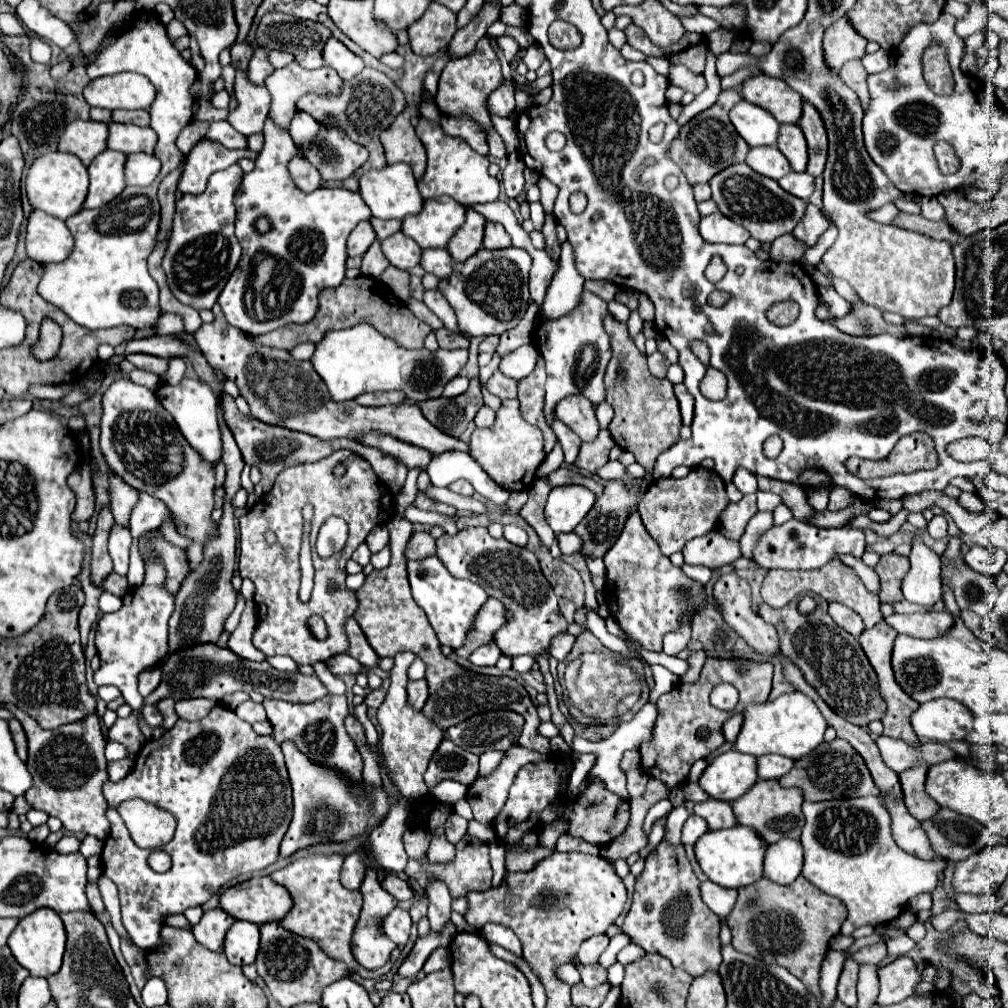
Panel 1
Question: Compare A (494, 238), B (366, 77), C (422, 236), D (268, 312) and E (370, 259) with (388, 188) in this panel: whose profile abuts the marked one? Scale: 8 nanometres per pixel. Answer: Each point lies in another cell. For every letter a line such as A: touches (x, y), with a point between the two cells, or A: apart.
A: apart
B: touches (367, 171)
C: touches (414, 213)
D: touches (365, 203)
E: apart

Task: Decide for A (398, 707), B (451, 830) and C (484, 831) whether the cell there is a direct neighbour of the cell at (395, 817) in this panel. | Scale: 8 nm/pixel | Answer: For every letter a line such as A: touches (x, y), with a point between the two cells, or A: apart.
A: touches (407, 799)
B: apart
C: apart

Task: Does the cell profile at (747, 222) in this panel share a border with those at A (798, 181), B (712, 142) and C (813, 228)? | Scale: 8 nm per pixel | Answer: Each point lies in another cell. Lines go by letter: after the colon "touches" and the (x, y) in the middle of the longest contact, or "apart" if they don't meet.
A: touches (790, 193)
B: touches (724, 168)
C: touches (801, 217)

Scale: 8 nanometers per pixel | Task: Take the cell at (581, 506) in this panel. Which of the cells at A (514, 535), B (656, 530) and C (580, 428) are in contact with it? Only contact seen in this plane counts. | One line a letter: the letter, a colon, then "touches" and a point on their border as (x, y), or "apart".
A: apart
B: apart
C: apart

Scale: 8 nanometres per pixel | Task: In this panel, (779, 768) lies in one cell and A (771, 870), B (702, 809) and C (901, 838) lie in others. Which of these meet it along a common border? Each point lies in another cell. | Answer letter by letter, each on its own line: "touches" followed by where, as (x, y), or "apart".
A: apart
B: apart
C: apart

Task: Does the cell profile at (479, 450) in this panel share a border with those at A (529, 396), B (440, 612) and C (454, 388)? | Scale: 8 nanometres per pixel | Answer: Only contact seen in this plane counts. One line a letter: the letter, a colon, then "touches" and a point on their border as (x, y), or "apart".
A: touches (532, 425)
B: apart
C: apart

